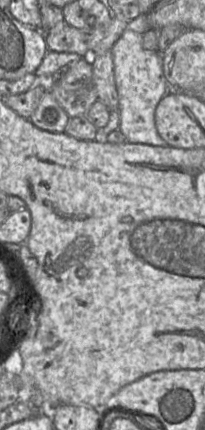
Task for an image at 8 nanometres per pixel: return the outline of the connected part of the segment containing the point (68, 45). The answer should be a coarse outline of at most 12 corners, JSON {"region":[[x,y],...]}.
{"region":[[64,20],[44,32],[48,50],[90,58],[88,34]]}

